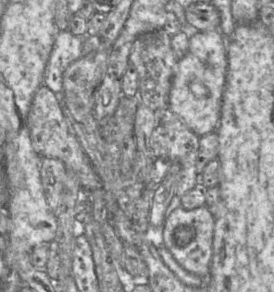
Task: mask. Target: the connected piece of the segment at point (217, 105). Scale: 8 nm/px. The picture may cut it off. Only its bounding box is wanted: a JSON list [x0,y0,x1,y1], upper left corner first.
[168,30,227,137]

